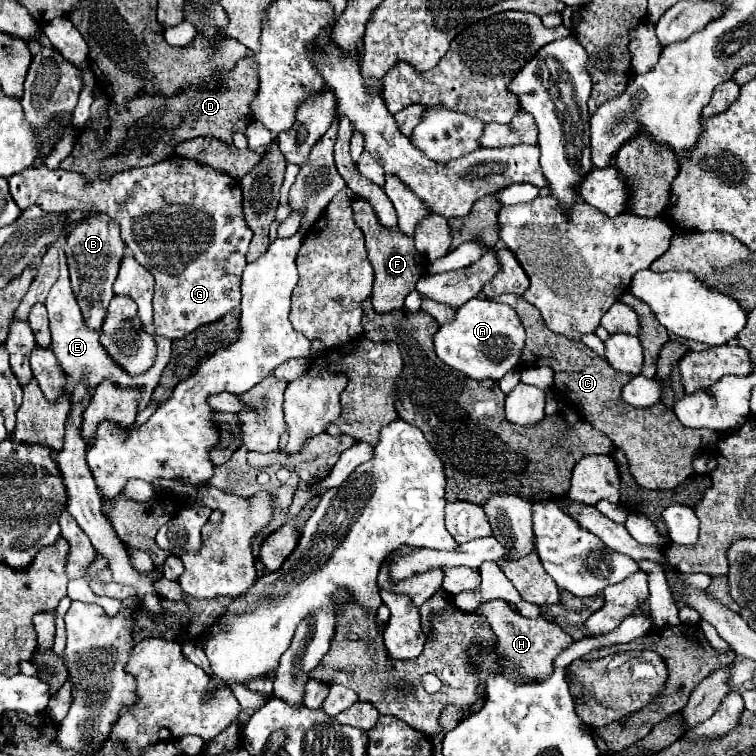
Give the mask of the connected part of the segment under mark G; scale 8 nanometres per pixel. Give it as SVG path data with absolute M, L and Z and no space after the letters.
M174 156L160 164L122 172L112 180L94 180L88 184L84 176L66 170L26 168L24 172L8 178L10 194L20 210L40 206L44 212L66 212L74 208L86 208L90 214L106 212L122 228L124 242L132 250L134 258L152 272L156 278L154 294L154 332L158 336L176 340L198 326L210 324L240 306L240 276L246 266L246 252L252 240L252 230L246 226L242 214L242 190L232 176L220 176L212 168L200 168L196 160L184 160Z

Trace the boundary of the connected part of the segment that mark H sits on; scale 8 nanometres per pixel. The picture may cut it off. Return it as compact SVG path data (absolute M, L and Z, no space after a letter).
M494 600L488 604L482 604L478 608L478 614L486 616L496 638L498 638L498 646L496 652L500 656L500 664L502 668L514 676L514 678L526 678L530 682L540 682L546 680L552 674L552 660L566 648L570 646L574 640L562 632L556 624L544 620L544 618L524 618L522 614L518 614L516 610L512 610L508 606L508 602L504 600Z

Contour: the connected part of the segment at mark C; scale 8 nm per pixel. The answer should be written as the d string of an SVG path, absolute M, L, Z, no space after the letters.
M502 294L494 296L492 300L510 304L520 316L522 326L526 328L526 346L522 350L518 366L550 366L554 370L552 390L572 400L582 420L602 430L612 440L612 444L626 454L630 474L642 488L670 490L694 474L692 460L704 450L702 430L686 428L676 418L672 408L664 406L662 402L656 402L650 408L634 408L626 404L622 400L622 388L634 376L612 370L604 358L600 358L580 340L570 340L566 336L550 332L534 304L528 304L522 296Z

